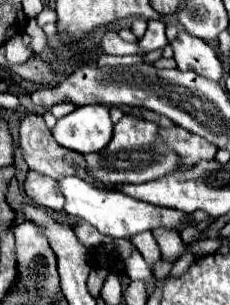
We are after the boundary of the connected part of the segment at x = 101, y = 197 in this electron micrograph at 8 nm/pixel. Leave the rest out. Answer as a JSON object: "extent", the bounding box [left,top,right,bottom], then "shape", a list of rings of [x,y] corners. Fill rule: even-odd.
{"extent":[59,177,193,237],"shape":[[[65,177],[59,181],[61,193],[65,197],[65,213],[71,217],[79,217],[95,225],[103,235],[109,237],[133,237],[141,231],[153,231],[153,229],[177,229],[185,223],[191,223],[193,217],[189,213],[177,211],[177,209],[167,209],[167,207],[155,207],[143,201],[137,201],[129,195],[123,195],[119,191],[109,191],[109,189],[97,189],[77,177]]]}

